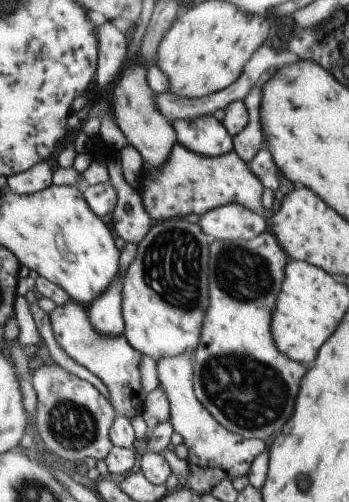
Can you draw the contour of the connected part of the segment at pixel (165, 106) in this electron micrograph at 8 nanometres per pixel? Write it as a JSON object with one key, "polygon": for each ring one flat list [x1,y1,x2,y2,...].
{"polygon":[[241,74,230,86,204,98,185,99,163,92,155,94,155,110,159,110,167,123,173,125,174,121,189,121,204,115,213,115,216,110,223,111,233,102,242,102,250,88,247,76]]}

